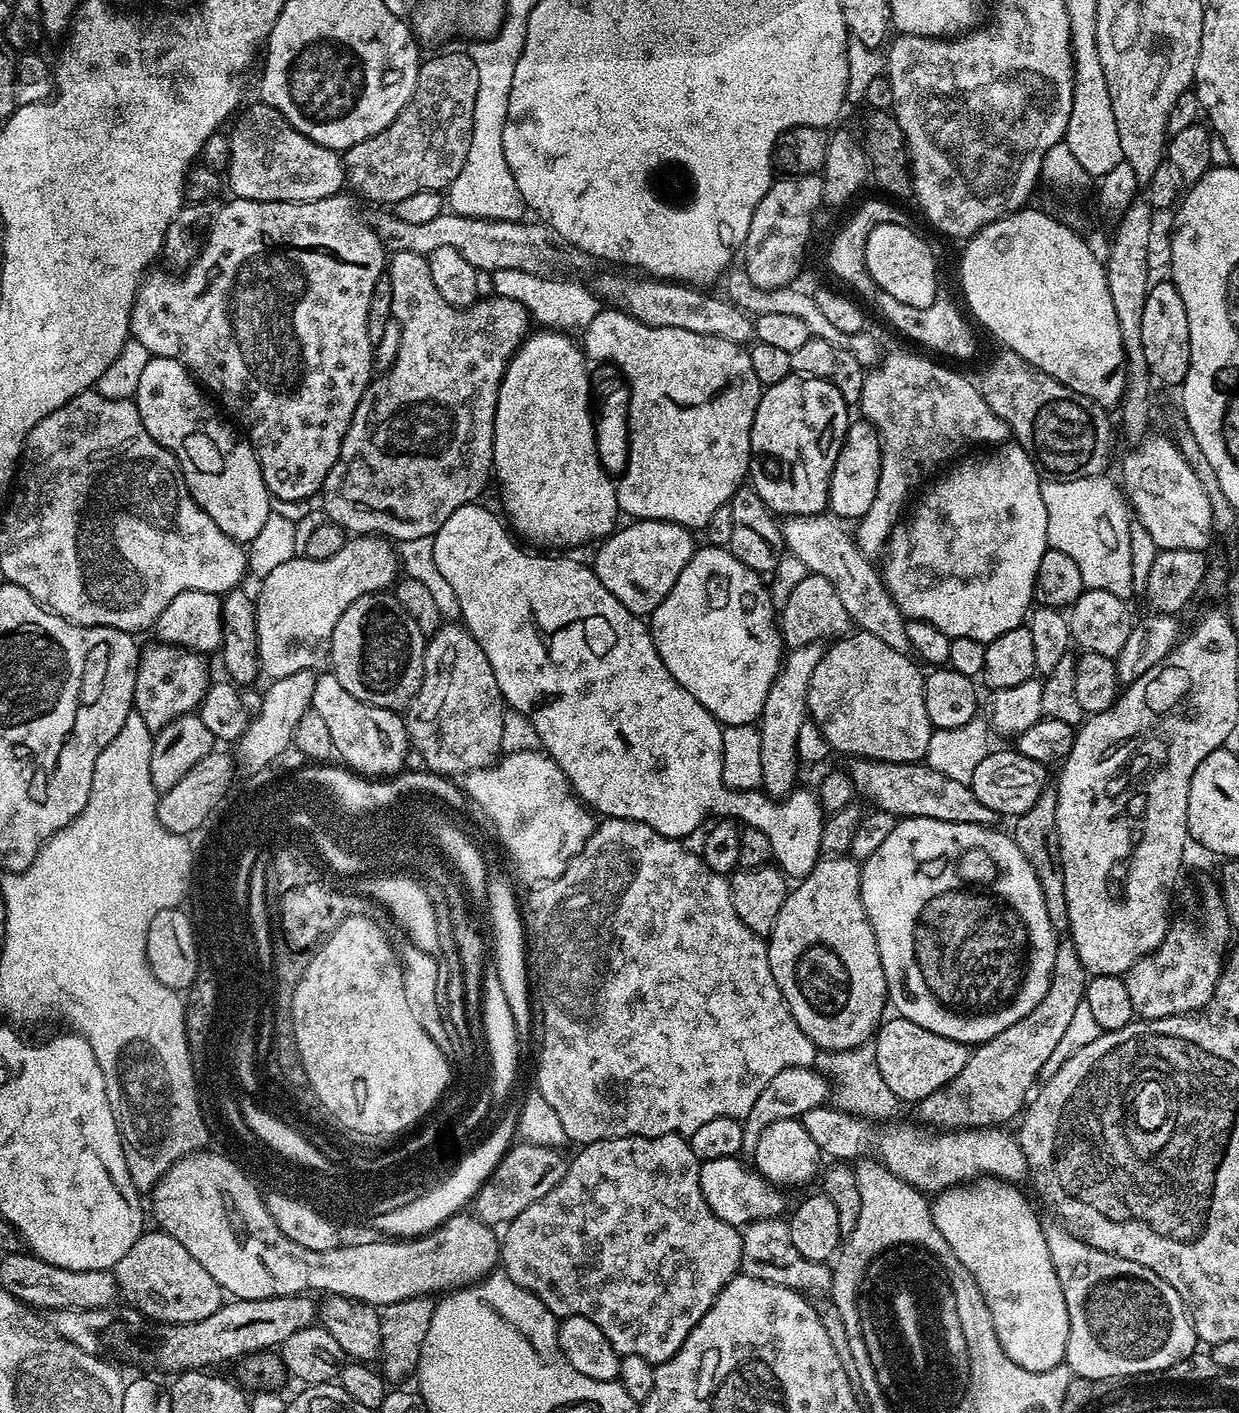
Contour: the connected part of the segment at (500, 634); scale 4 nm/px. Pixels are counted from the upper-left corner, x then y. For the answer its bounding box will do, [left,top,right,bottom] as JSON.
[433,502,724,840]

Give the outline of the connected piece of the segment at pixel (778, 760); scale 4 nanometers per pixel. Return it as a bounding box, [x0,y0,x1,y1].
[758,642,825,799]

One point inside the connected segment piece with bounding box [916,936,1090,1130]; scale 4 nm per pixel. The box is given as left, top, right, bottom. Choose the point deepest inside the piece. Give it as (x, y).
(996, 1081)

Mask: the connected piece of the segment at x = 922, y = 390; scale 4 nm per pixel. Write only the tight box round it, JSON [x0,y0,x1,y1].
[854,352,1010,558]

